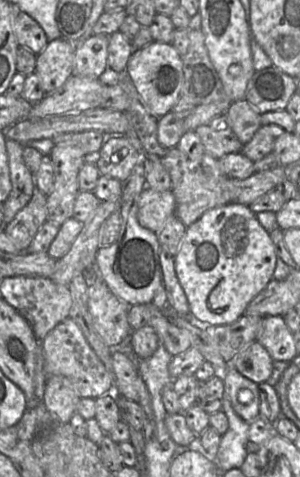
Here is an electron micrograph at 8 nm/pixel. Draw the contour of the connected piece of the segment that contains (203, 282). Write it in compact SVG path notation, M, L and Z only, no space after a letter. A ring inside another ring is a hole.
M228 203L205 212L188 226L178 252L174 256L176 276L189 303L190 314L211 325L228 325L246 312L250 302L273 279L278 255L270 237L248 205Z

